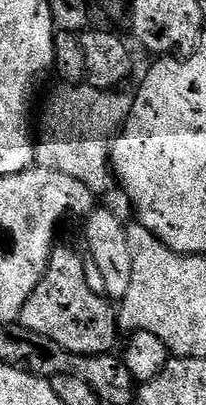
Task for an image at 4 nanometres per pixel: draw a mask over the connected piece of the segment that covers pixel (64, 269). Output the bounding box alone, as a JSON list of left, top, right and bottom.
[22,246,118,355]

